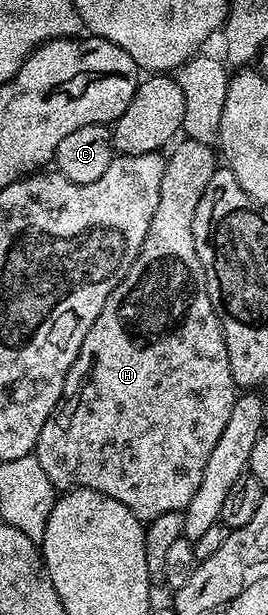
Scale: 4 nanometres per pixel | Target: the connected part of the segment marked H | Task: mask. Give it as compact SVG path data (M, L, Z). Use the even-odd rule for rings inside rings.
M183 138L178 145L166 156L166 165L164 166L164 178L160 178L160 202L156 202L156 214L152 214L152 226L148 226L148 234L144 238L144 246L138 252L138 257L132 262L130 269L124 274L124 278L112 290L112 294L108 294L108 302L104 302L104 310L100 310L100 314L96 318L96 322L92 322L92 326L88 330L88 334L84 338L84 342L80 346L80 354L76 354L76 362L72 362L72 366L66 372L66 381L64 382L64 390L62 397L57 406L52 410L52 414L48 418L48 422L44 422L44 426L40 430L40 438L36 442L32 455L40 462L44 474L48 474L48 482L52 482L55 489L69 490L71 488L87 488L88 490L96 490L100 494L108 494L108 498L116 498L116 502L120 502L120 506L128 506L128 510L132 510L132 514L137 520L149 522L160 518L160 514L168 514L169 512L183 513L188 506L188 502L192 502L196 490L200 487L200 478L204 478L204 466L208 463L209 456L212 455L216 442L220 442L220 434L224 434L224 426L228 426L228 414L232 414L232 406L236 399L236 385L232 378L232 370L228 362L228 346L224 342L224 330L220 326L220 318L216 318L216 310L212 306L212 298L208 298L208 286L206 285L206 275L200 266L200 258L196 258L196 242L194 241L194 219L196 218L196 206L200 206L200 198L204 194L204 190L209 184L215 183L216 176L214 171L217 170L218 164L220 168L220 160L216 155L215 149L204 142L196 142L189 138Z

